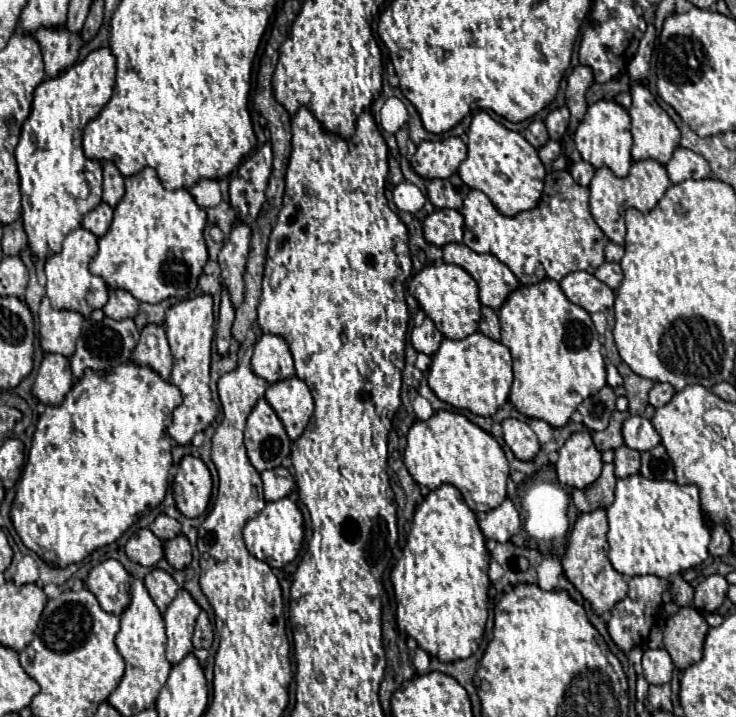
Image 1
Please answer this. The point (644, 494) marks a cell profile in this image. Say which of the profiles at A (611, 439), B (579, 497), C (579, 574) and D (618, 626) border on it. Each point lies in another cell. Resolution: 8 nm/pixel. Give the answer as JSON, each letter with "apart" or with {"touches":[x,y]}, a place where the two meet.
{"A":"apart","B":{"touches":[614,495]},"C":{"touches":[608,548]},"D":{"touches":[649,574]}}

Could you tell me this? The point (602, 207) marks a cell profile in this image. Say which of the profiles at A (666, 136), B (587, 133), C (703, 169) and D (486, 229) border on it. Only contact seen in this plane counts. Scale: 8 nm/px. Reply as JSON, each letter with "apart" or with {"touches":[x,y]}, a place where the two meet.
{"A":{"touches":[652,158]},"B":{"touches":[613,171]},"C":{"touches":[667,174]},"D":{"touches":[593,217]}}

